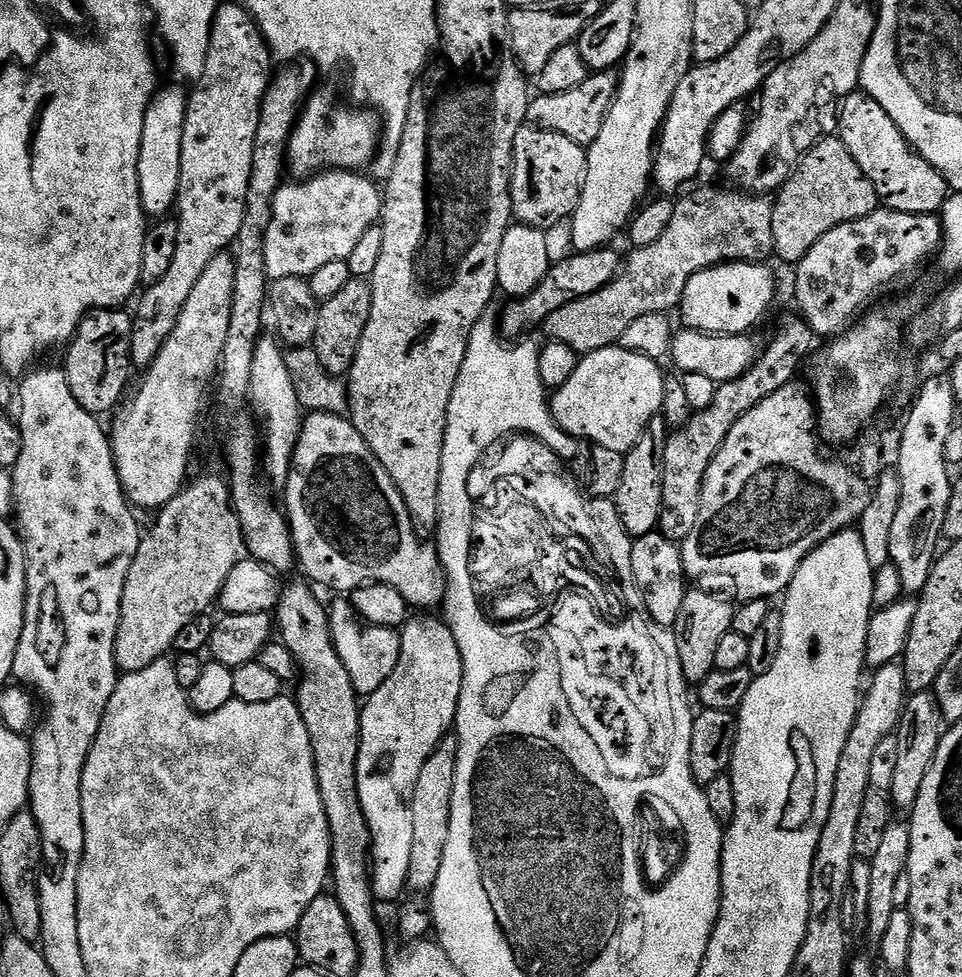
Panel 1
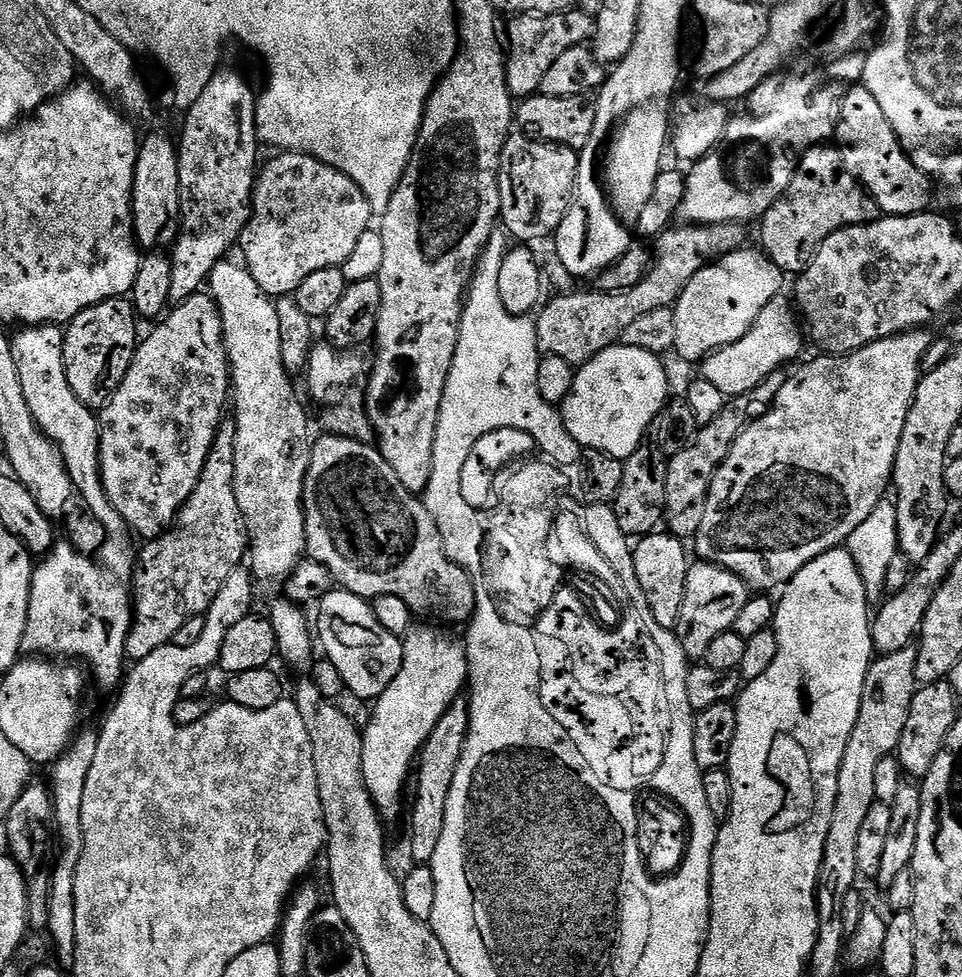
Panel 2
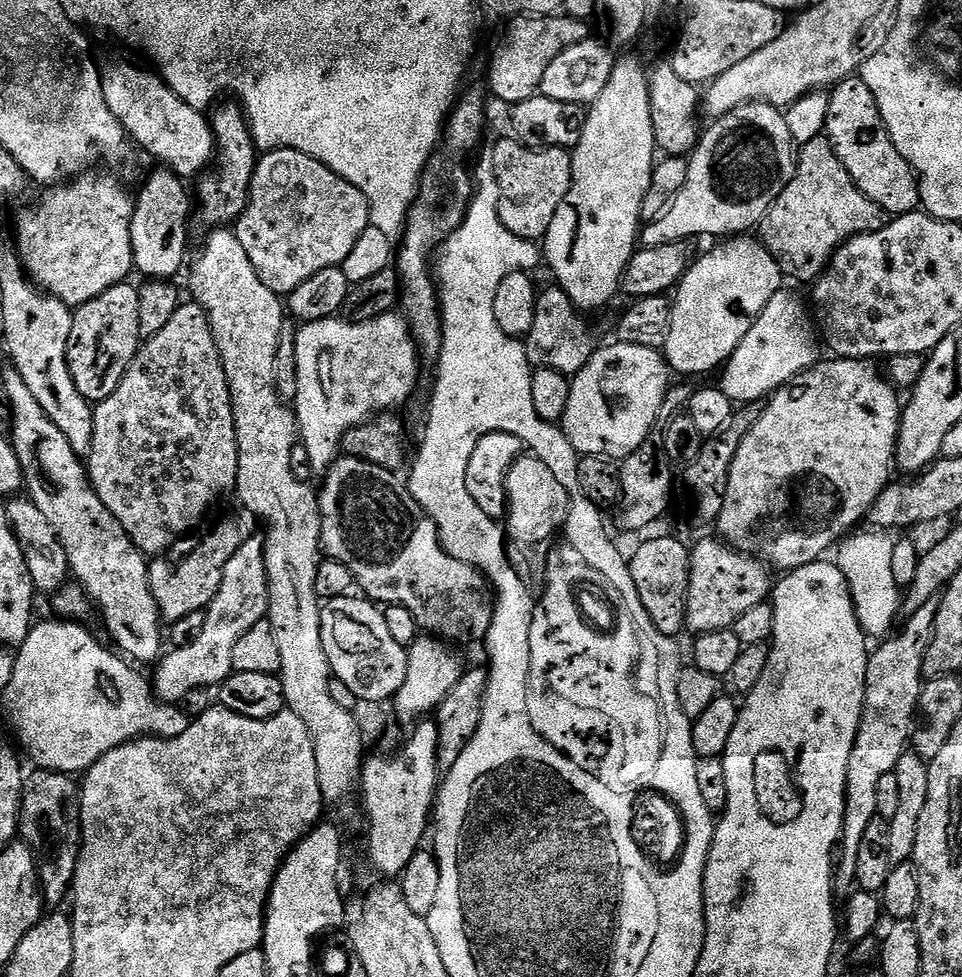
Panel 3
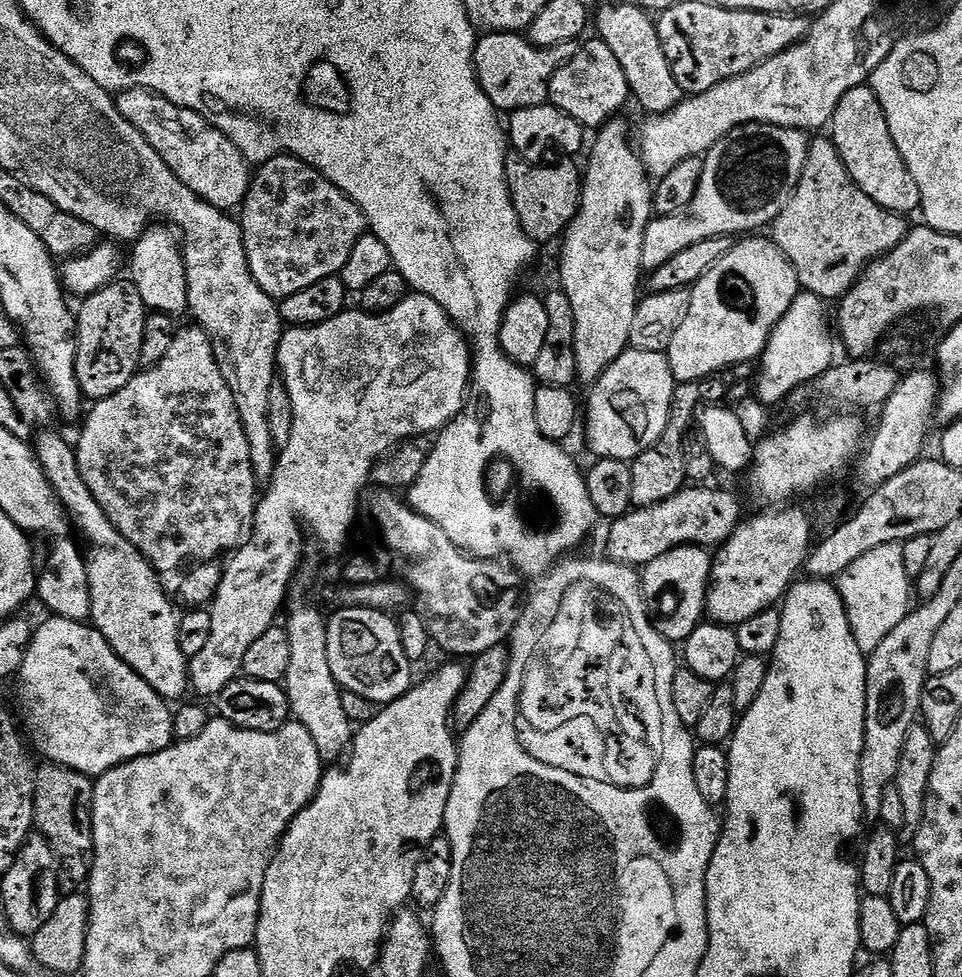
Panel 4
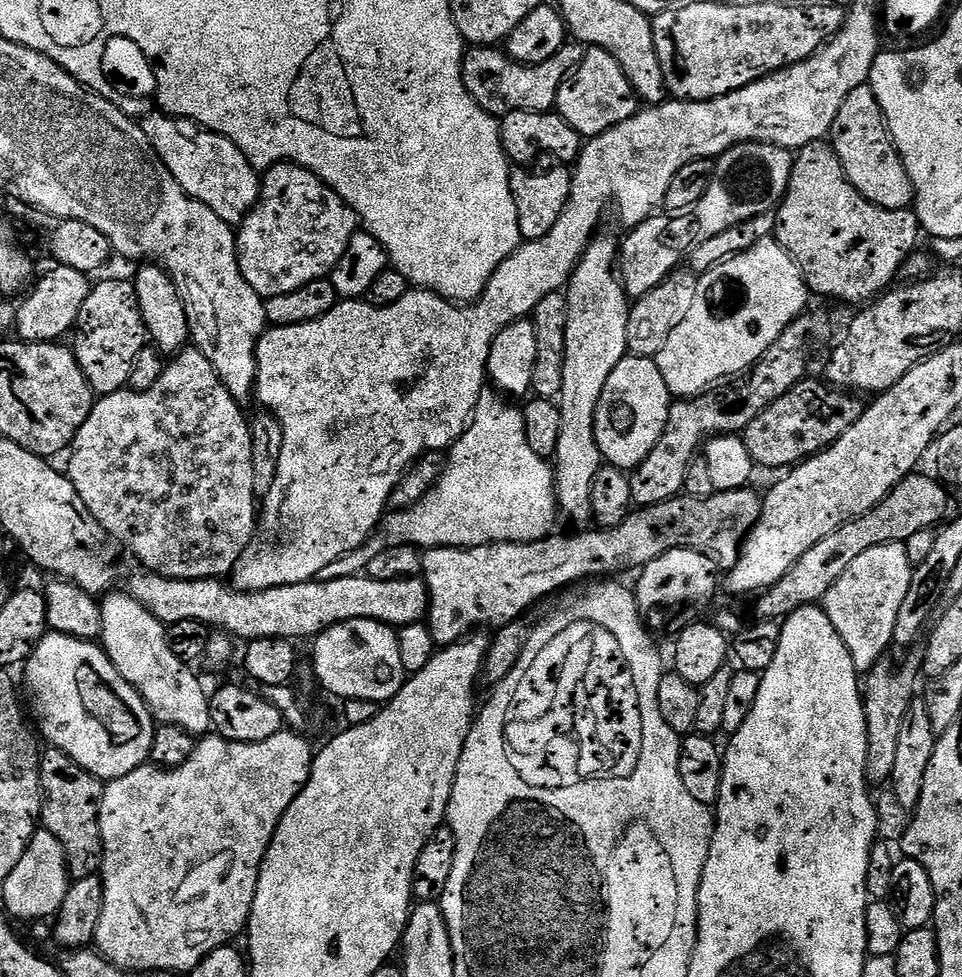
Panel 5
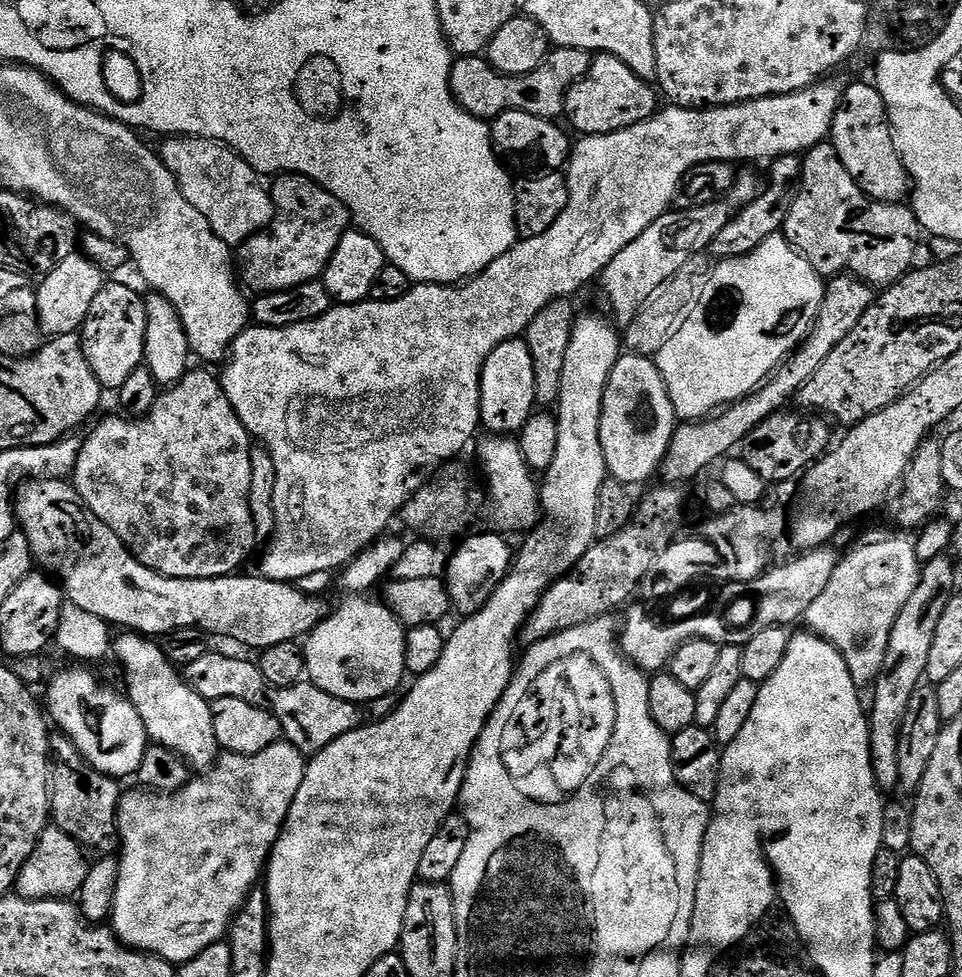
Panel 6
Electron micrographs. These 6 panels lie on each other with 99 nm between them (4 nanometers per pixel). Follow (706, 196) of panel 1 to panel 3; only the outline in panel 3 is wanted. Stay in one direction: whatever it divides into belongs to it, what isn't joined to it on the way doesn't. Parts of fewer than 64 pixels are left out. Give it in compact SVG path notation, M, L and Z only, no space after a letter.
M551 286L539 293L536 302L536 318L530 333L530 356L539 367L558 370L569 378L577 376L595 354L598 341L592 337L585 317L563 288Z

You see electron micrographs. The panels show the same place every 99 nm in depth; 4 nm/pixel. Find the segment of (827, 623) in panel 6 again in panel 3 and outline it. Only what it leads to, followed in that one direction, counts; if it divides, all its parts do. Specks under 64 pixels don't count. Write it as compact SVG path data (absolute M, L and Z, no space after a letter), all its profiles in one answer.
M884 530L867 531L857 531L839 545L838 563L848 582L856 617L865 637L880 636L879 638L884 638L893 631L894 625L897 623L896 615L901 615L902 612L902 590L898 586L898 582L894 580L893 563L896 540L888 537L891 535Z

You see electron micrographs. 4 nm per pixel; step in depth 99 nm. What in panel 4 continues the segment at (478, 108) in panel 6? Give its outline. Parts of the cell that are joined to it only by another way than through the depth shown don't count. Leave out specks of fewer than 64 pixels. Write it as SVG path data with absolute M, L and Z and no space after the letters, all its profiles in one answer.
M488 32L481 35L476 41L476 53L472 59L473 66L476 67L476 77L490 102L504 114L511 114L539 104L548 103L548 83L554 74L569 58L576 53L575 43L554 46L553 48L535 48L531 42L523 35L514 32Z

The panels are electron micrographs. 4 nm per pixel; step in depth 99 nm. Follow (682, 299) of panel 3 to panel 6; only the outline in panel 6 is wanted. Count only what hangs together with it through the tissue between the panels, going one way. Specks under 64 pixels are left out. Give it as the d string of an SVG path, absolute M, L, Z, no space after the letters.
M783 234L766 238L766 242L762 242L762 246L758 246L758 250L751 252L747 258L723 261L722 266L717 267L712 277L708 280L708 291L702 294L699 308L694 310L694 314L690 318L686 318L684 330L674 334L674 338L670 338L670 342L666 342L666 346L662 346L662 350L657 352L654 357L656 369L662 374L664 385L670 394L670 402L674 406L677 417L684 422L703 420L713 415L717 410L723 409L727 405L735 404L737 400L741 400L744 396L749 396L755 388L759 388L799 348L800 343L808 336L808 331L811 330L812 323L816 321L816 315L822 306L825 283L825 277L818 275L814 270L814 266L810 266L810 262L806 262L804 255L797 252Z

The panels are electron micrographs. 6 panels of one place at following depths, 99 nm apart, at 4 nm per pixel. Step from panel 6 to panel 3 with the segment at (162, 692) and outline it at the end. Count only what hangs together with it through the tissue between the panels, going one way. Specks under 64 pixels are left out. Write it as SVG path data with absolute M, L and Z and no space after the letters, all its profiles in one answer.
M11 366L5 368L2 387L8 395L10 425L12 424L10 439L14 454L18 454L18 462L22 466L23 491L26 493L27 499L32 500L34 506L38 506L38 510L42 510L42 515L50 521L50 526L54 526L54 530L58 530L58 538L62 542L62 547L66 549L71 575L74 577L75 583L79 584L87 593L95 611L97 613L100 611L100 616L104 619L109 634L112 635L113 641L111 640L111 643L129 661L141 660L144 664L150 663L149 665L159 661L162 656L160 647L166 644L166 640L165 637L164 640L160 637L162 617L154 602L154 594L150 590L149 561L144 553L136 549L134 542L126 534L126 530L122 530L118 518L114 518L114 514L110 514L110 510L106 510L106 506L98 498L96 491L92 489L92 480L88 476L85 461L74 450L74 446L70 446L70 442L66 442L66 434L62 434L62 430L58 430L58 426L54 426L54 422L50 422L50 418L46 418L46 410L42 410L42 406L38 406L34 394L30 394L26 382L22 382L22 378L16 373L15 368Z

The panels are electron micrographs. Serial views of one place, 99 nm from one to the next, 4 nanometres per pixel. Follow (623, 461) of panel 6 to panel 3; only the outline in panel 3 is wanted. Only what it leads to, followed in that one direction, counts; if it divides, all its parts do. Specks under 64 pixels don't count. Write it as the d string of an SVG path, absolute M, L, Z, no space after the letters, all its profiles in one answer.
M621 340L615 343L608 348L597 347L588 365L577 376L571 377L570 402L562 427L572 449L580 456L623 458L645 447L647 440L644 439L649 436L666 398L670 369L664 354L654 348L634 346Z

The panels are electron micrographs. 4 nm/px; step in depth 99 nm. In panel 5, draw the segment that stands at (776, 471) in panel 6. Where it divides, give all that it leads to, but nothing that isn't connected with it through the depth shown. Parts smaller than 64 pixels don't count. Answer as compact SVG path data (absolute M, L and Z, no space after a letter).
M805 378L798 386L792 387L770 407L758 414L742 433L744 445L750 452L753 463L764 468L790 468L801 460L816 455L837 441L861 417L865 403L857 395L840 388L833 388L825 381Z

